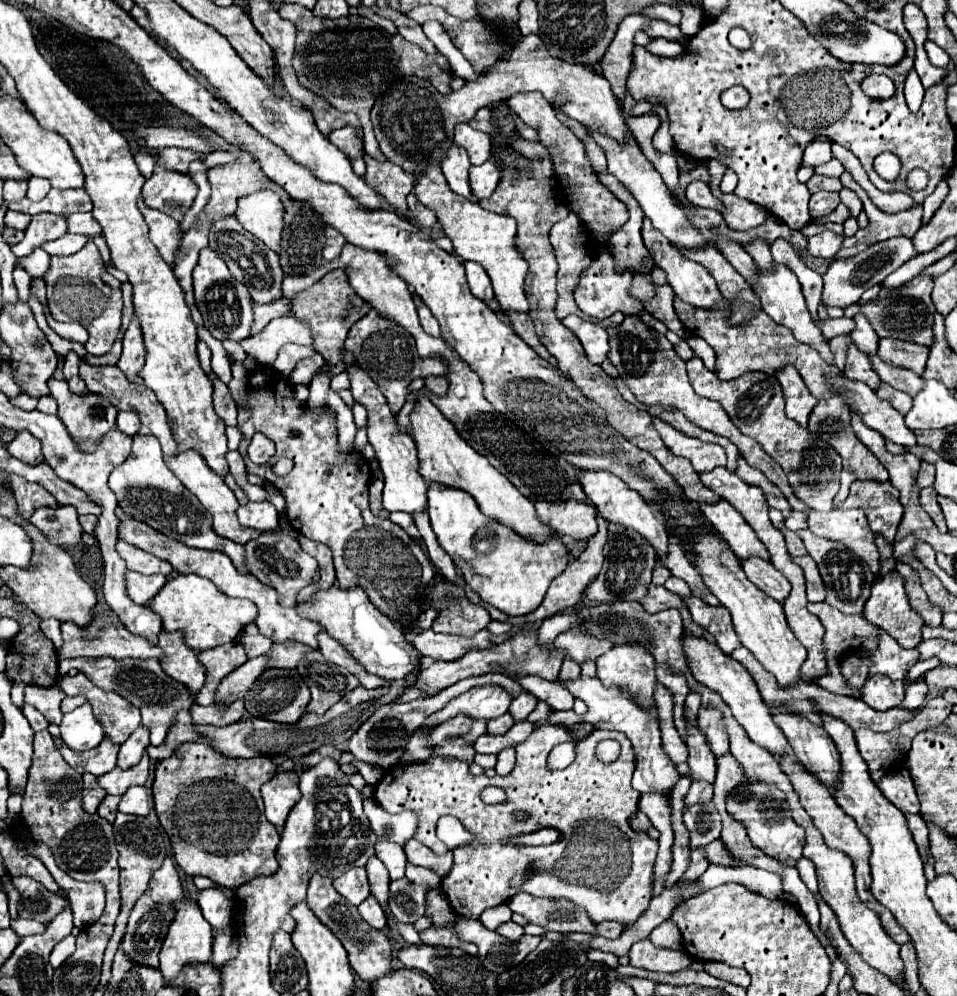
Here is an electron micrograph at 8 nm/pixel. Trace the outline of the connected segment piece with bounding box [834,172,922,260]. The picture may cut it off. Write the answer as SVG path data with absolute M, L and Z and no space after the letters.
M844 172L840 176L842 184L850 190L854 190L858 194L863 204L863 210L868 214L868 228L858 230L852 238L844 238L842 244L842 252L838 256L834 256L834 260L842 260L842 258L850 258L856 256L858 252L862 252L862 248L870 248L870 244L882 242L886 238L894 238L894 236L908 236L912 238L918 228L922 226L922 206L910 208L906 212L898 212L898 214L886 214L880 212L870 198L864 194L864 190L852 180L852 176L848 172Z

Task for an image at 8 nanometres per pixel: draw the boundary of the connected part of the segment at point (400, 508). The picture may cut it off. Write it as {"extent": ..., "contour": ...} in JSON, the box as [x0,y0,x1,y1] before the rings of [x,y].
{"extent":[346,364,428,514],"contour":[[[350,364],[346,368],[346,372],[348,372],[348,378],[350,378],[350,392],[352,392],[354,400],[368,410],[368,424],[366,424],[368,442],[372,444],[376,458],[380,462],[380,470],[384,474],[384,508],[388,512],[408,512],[408,514],[414,514],[422,508],[426,510],[428,484],[418,474],[416,444],[414,444],[412,436],[406,434],[398,426],[396,414],[390,412],[384,394],[378,390],[374,380],[370,380],[370,376],[362,368],[358,368],[358,364]]]}

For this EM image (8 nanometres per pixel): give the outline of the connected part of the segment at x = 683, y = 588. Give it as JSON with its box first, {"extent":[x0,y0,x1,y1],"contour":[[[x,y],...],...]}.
{"extent":[666,576,692,598],"contour":[[[670,576],[670,578],[666,580],[666,588],[668,588],[670,592],[682,596],[682,598],[690,598],[690,596],[692,596],[688,584],[686,584],[684,580],[680,580],[680,578],[674,578],[674,576]]]}

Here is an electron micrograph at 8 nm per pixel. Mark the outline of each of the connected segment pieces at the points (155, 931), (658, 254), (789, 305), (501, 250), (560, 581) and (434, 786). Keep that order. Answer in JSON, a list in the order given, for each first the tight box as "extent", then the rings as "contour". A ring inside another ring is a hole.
[{"extent":[120,858,184,970],"contour":[[[166,858],[162,868],[154,872],[154,876],[148,884],[148,890],[136,902],[136,906],[134,906],[130,918],[128,918],[126,936],[122,938],[122,944],[120,944],[120,950],[126,952],[126,956],[130,956],[130,960],[134,960],[134,964],[146,964],[146,966],[158,970],[158,954],[160,954],[164,936],[168,932],[168,926],[174,920],[172,902],[176,902],[180,898],[184,898],[184,892],[182,892],[178,872],[176,872],[172,860]]]},{"extent":[642,218,730,312],"contour":[[[644,218],[644,224],[642,224],[642,238],[644,238],[644,246],[650,252],[654,252],[652,256],[656,260],[656,266],[660,266],[666,272],[668,282],[674,288],[678,298],[682,298],[686,304],[692,304],[692,306],[698,306],[698,308],[722,308],[722,310],[730,312],[730,306],[724,308],[726,298],[720,294],[720,290],[716,286],[716,280],[710,276],[710,272],[704,266],[700,266],[698,262],[686,260],[674,246],[670,246],[670,242],[658,230],[652,228],[648,218]]]},{"extent":[752,264,834,364],"contour":[[[776,264],[776,270],[774,274],[762,274],[758,272],[758,282],[752,284],[752,290],[754,294],[762,300],[762,308],[764,312],[776,320],[776,324],[782,324],[786,328],[790,328],[790,332],[794,332],[794,338],[796,340],[802,340],[802,344],[810,344],[812,348],[818,348],[818,354],[828,362],[828,364],[834,364],[834,354],[830,352],[830,346],[828,346],[828,340],[822,336],[820,328],[812,322],[810,314],[808,314],[808,308],[806,308],[806,302],[804,302],[804,296],[802,296],[802,288],[800,288],[800,282],[796,278],[794,272],[790,272],[786,266],[782,264]]]},{"extent":[414,164,528,312],"contour":[[[436,164],[426,168],[426,172],[422,172],[422,176],[416,176],[414,194],[424,206],[428,206],[430,210],[436,212],[444,234],[454,244],[456,256],[484,266],[484,270],[488,272],[488,276],[492,280],[494,294],[496,294],[500,308],[528,312],[528,300],[524,296],[524,278],[526,278],[528,264],[514,244],[516,242],[516,222],[510,216],[488,212],[478,202],[462,200],[462,196],[458,196],[456,192],[450,192],[446,178],[442,176],[440,166],[436,166]]]},{"extent":[486,516,608,624],"contour":[[[598,516],[598,532],[596,532],[596,536],[592,536],[590,540],[588,540],[588,548],[580,554],[580,558],[576,558],[576,562],[572,562],[572,564],[568,564],[568,568],[550,584],[550,588],[548,588],[548,592],[546,592],[546,598],[544,598],[544,602],[540,604],[540,608],[538,610],[534,610],[532,614],[526,614],[526,616],[518,616],[518,618],[506,618],[506,614],[502,614],[500,610],[496,610],[496,608],[490,608],[490,606],[486,606],[486,610],[490,612],[490,616],[494,618],[494,620],[508,620],[510,624],[524,624],[524,622],[536,622],[536,620],[546,620],[546,618],[550,618],[552,614],[556,614],[556,612],[560,612],[560,610],[566,610],[566,608],[572,608],[580,598],[582,598],[582,594],[584,594],[584,588],[598,576],[598,572],[600,572],[600,568],[602,568],[602,562],[604,562],[604,556],[602,556],[602,546],[606,544],[606,538],[608,538],[608,532],[606,532],[606,526],[608,526],[608,522],[604,520],[604,518],[600,518]]]},{"extent":[374,726,658,926],"contour":[[[542,726],[534,730],[524,742],[516,746],[516,766],[508,776],[474,776],[468,772],[468,764],[460,760],[446,760],[444,756],[432,756],[426,762],[418,764],[396,764],[394,768],[384,770],[382,780],[376,784],[374,800],[380,808],[390,813],[399,813],[403,810],[414,810],[418,816],[418,828],[414,838],[428,846],[436,854],[444,854],[444,842],[436,836],[436,822],[440,816],[456,816],[462,826],[476,836],[474,842],[462,844],[454,848],[454,864],[452,870],[442,878],[440,888],[448,896],[454,912],[466,918],[480,918],[480,914],[488,908],[506,904],[516,892],[528,892],[532,896],[548,896],[548,898],[568,898],[574,904],[582,906],[594,922],[614,920],[624,926],[634,924],[642,912],[646,912],[652,900],[652,872],[654,860],[658,852],[658,842],[652,840],[646,832],[634,832],[628,824],[630,814],[638,810],[640,794],[630,786],[632,772],[634,772],[634,750],[630,740],[616,730],[600,730],[596,728],[592,734],[582,738],[576,744],[576,760],[560,772],[552,772],[546,764],[550,750],[556,744],[570,740],[570,732],[564,726]],[[614,738],[620,742],[622,752],[620,758],[612,764],[604,764],[594,756],[596,744],[600,740]],[[486,786],[496,786],[506,792],[506,800],[500,804],[484,804],[480,800],[480,790]],[[524,810],[532,812],[528,820],[514,820],[514,812]],[[542,828],[556,828],[562,832],[562,840],[550,846],[516,846],[510,844],[508,838],[536,832]],[[522,874],[530,876],[522,888],[510,888],[512,876]]]}]

